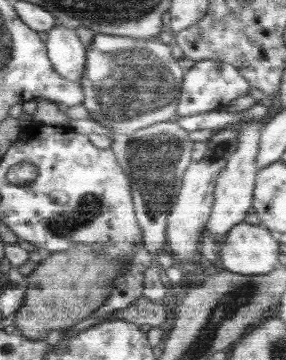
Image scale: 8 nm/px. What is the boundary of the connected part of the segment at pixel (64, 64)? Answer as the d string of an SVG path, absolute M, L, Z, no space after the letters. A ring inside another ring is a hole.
M59 25L47 32L51 64L65 80L81 83L86 72L86 51L75 29Z

